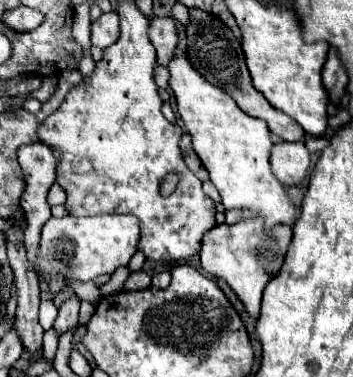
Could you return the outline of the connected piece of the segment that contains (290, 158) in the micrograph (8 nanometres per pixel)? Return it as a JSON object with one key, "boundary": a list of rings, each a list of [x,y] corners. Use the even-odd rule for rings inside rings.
{"boundary":[[[274,143],[270,153],[272,173],[282,185],[298,185],[310,167],[310,153],[304,143]]]}

